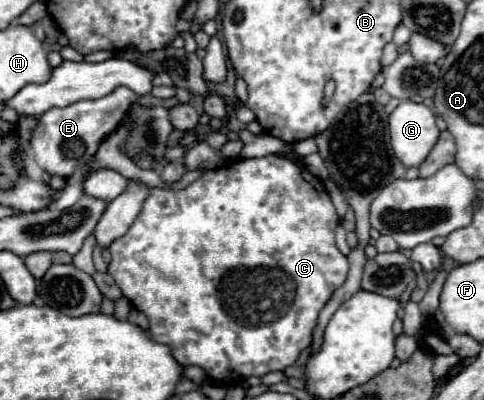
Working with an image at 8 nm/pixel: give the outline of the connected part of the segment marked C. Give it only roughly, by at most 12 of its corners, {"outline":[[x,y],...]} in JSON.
{"outline":[[278,154],[152,188],[108,274],[178,364],[284,372],[346,282]]}

